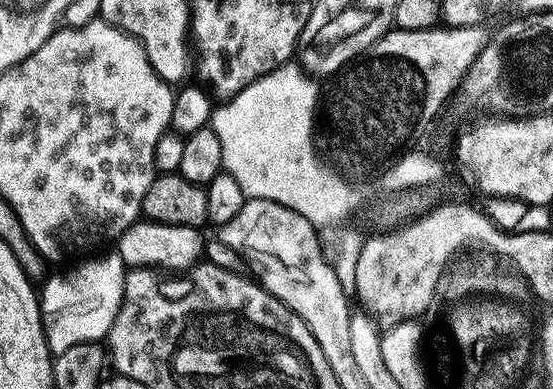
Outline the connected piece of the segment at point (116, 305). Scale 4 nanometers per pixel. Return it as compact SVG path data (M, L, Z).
M110 251L46 278L48 281L40 290L39 302L50 354L62 355L75 344L96 342L108 334L122 305L126 270L121 255Z

